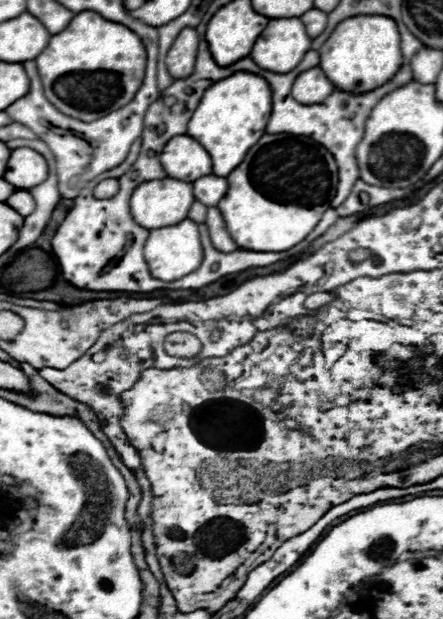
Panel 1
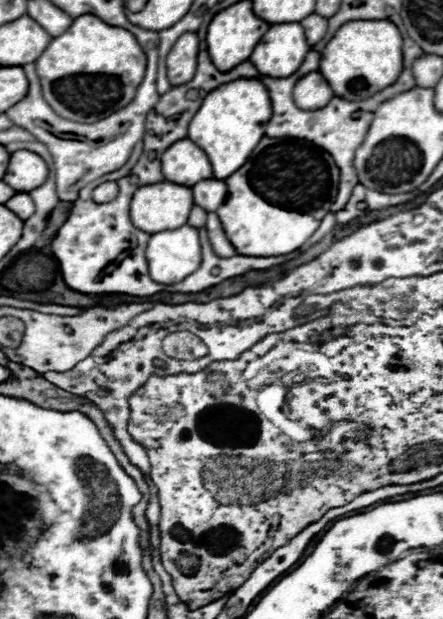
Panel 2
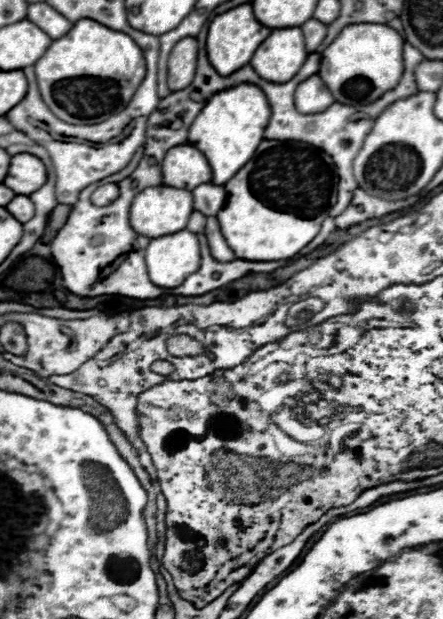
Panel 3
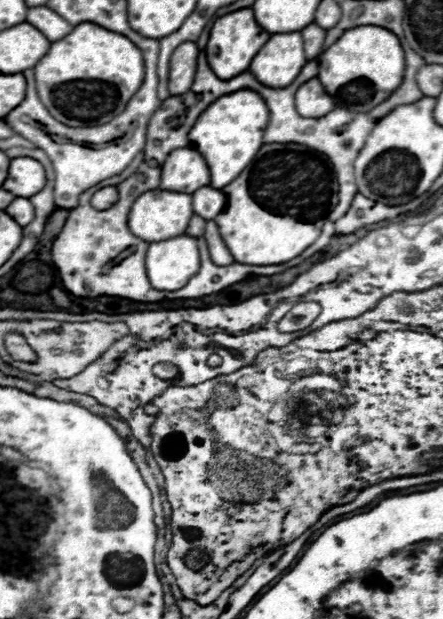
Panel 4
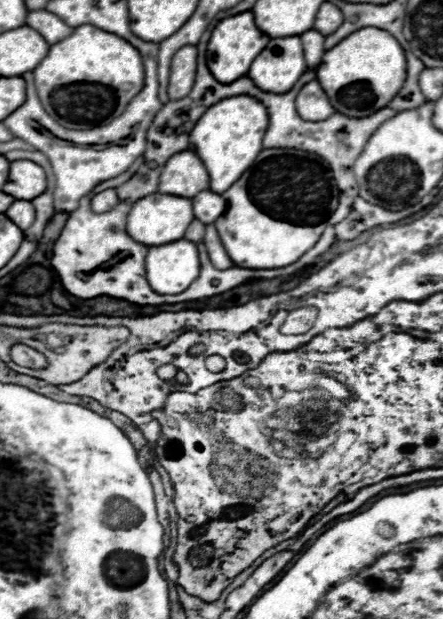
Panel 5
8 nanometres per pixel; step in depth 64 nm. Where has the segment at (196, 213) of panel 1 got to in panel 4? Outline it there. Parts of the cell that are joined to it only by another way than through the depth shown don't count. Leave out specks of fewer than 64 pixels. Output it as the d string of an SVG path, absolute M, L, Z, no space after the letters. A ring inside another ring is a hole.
M194 214L194 216L190 218L190 222L188 222L186 234L194 236L194 238L202 236L202 234L204 234L204 224L206 224L206 220L204 220L204 218L198 218L198 214Z

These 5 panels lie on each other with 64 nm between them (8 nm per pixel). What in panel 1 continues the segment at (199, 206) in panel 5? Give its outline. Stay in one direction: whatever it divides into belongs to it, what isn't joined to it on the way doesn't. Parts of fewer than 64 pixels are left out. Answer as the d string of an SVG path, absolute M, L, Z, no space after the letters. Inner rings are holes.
M208 174L206 178L198 178L192 182L194 186L194 198L200 200L206 206L216 206L220 198L226 194L228 180L226 178L214 178L214 174Z

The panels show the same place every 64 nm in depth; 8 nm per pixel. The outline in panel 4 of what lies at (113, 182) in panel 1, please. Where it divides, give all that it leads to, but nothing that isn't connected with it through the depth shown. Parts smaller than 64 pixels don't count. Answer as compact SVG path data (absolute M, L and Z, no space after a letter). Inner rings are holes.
M106 186L106 188L100 188L100 190L92 196L92 206L94 206L96 210L106 210L106 208L110 208L116 200L118 200L118 190L116 190L116 186Z

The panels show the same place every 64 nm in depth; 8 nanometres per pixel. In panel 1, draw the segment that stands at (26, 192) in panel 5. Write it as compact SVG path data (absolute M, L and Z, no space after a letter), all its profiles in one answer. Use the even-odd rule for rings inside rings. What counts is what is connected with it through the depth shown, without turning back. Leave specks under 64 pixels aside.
M16 148L10 154L10 162L6 166L4 180L8 180L14 188L30 190L46 180L44 176L46 160L32 148Z

